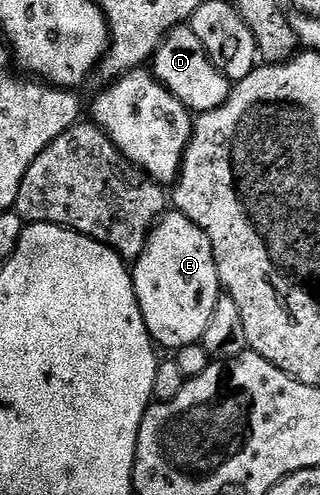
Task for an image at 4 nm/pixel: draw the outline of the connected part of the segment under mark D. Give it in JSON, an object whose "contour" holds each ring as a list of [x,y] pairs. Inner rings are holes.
{"contour":[[[191,26],[173,28],[165,36],[156,48],[150,68],[156,79],[170,90],[170,94],[174,94],[174,98],[178,98],[178,102],[182,102],[193,114],[222,106],[232,92],[232,84],[212,65],[212,59],[206,54],[202,42],[198,42],[198,34],[194,34]]]}

